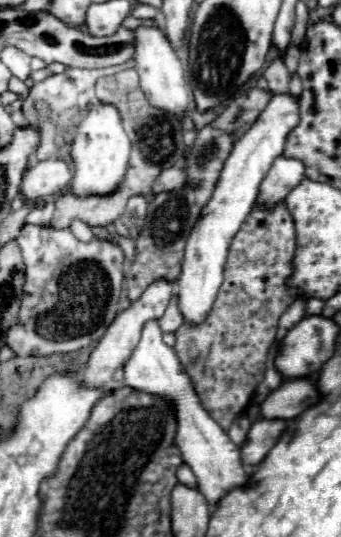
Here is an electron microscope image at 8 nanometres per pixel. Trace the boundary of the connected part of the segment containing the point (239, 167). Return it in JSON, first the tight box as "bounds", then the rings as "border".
{"bounds":[175,92,299,326],"border":[[[289,92],[275,94],[267,108],[259,114],[255,124],[235,142],[213,190],[213,196],[201,210],[201,218],[191,230],[185,246],[181,274],[175,282],[177,304],[185,318],[185,324],[197,326],[211,312],[211,306],[223,282],[223,268],[231,240],[239,232],[239,226],[245,222],[249,210],[253,208],[267,170],[271,168],[275,158],[283,154],[283,146],[287,144],[287,138],[295,126],[299,126],[299,96],[293,96]]]}

